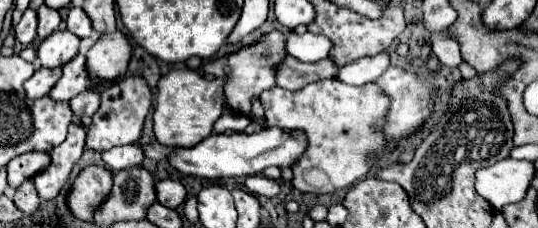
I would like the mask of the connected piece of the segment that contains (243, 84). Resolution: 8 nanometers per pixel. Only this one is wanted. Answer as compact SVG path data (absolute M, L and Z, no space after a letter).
M273 31L251 47L245 47L237 53L231 53L227 57L205 63L203 71L213 73L215 77L221 77L221 73L225 73L225 67L229 67L231 71L229 71L229 79L225 83L227 103L237 113L249 113L251 111L251 99L259 97L263 89L271 89L275 85L275 67L277 67L277 61L281 61L283 57L285 57L285 39L279 31Z

